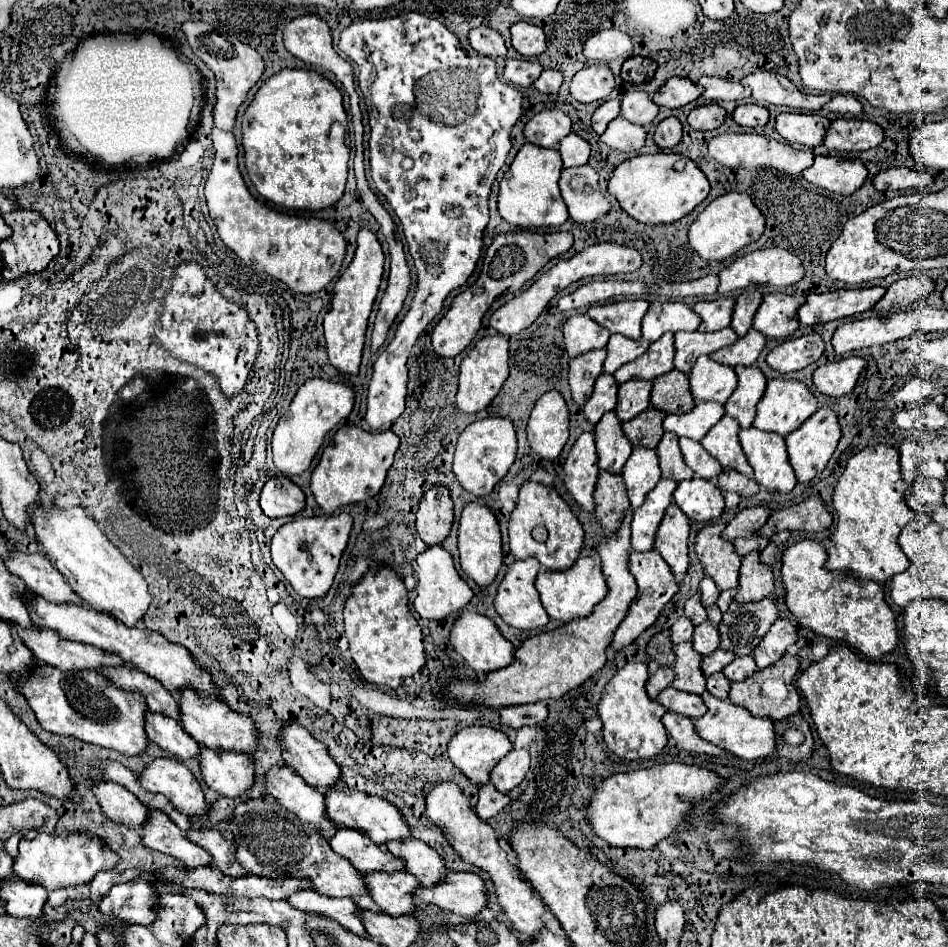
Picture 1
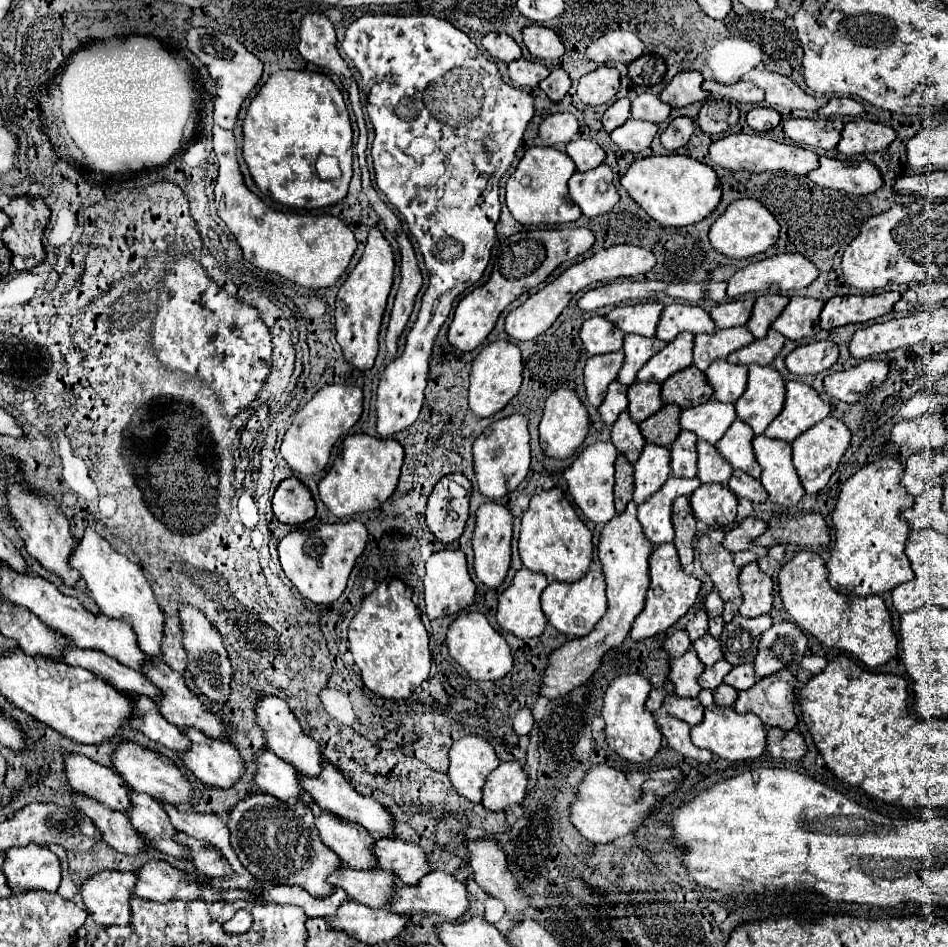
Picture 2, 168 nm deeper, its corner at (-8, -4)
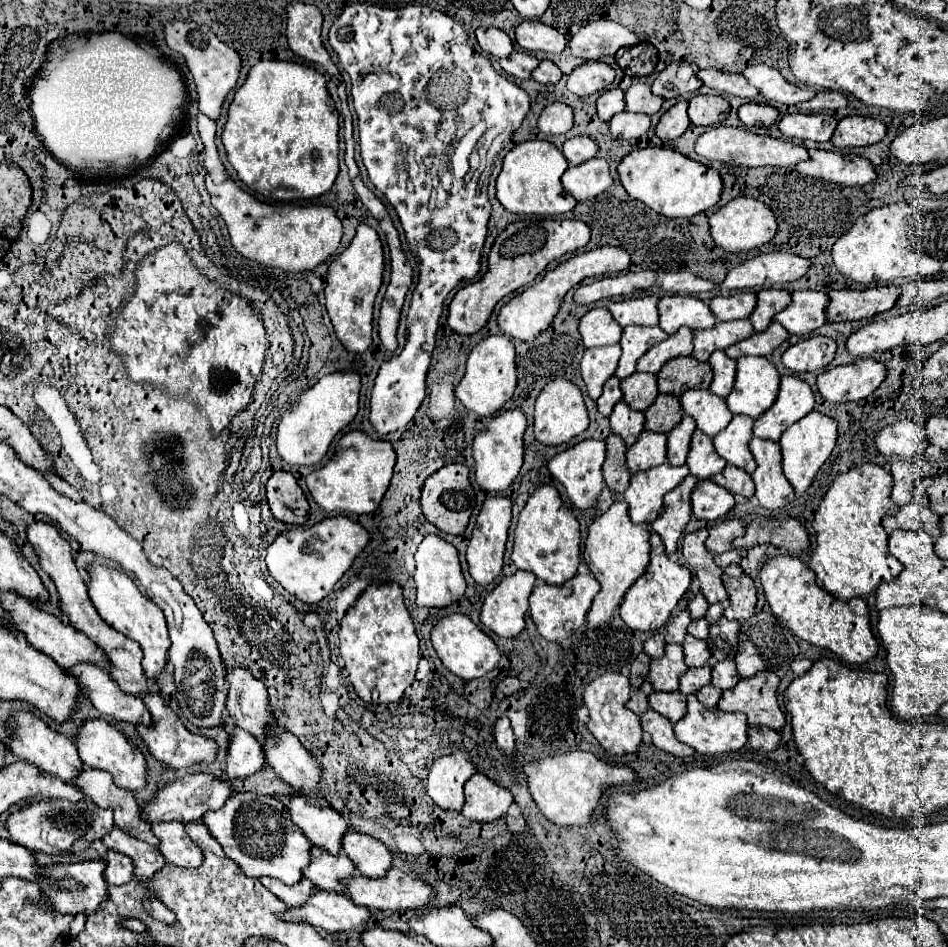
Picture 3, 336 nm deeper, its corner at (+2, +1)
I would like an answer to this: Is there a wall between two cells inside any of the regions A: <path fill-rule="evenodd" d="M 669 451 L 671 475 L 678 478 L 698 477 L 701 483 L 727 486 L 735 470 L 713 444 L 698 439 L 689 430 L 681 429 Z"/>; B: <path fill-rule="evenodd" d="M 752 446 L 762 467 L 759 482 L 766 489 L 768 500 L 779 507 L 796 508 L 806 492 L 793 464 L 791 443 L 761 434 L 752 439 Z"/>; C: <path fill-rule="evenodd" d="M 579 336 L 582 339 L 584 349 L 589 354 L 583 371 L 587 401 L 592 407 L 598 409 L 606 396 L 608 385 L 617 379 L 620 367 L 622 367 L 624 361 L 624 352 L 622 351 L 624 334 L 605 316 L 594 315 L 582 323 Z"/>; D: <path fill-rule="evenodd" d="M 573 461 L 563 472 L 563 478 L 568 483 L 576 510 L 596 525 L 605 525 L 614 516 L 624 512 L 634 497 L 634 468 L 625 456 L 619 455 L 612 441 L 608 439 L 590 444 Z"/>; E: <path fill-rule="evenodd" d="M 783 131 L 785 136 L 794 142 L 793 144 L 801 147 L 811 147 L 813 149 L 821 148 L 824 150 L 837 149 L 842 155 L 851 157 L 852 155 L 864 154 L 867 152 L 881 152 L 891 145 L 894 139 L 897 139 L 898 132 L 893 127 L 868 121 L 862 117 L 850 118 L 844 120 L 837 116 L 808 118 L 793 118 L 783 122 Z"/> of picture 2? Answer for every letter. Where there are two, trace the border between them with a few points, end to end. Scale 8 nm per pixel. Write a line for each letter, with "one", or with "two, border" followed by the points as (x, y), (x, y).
A: two, border (698, 439), (695, 444), (697, 476)
B: one
C: two, border (621, 349), (605, 353), (589, 357)
D: two, border (618, 454), (614, 460), (614, 482), (612, 486), (614, 510), (617, 513)
E: two, border (846, 120), (840, 132), (836, 145), (837, 148)

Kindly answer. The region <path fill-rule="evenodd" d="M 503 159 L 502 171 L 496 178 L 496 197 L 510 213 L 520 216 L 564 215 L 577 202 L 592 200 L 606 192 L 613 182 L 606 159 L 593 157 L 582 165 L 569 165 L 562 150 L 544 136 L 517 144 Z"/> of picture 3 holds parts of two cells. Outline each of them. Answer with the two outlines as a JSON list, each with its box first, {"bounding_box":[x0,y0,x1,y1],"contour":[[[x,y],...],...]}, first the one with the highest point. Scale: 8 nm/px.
[{"bounding_box":[496,137,577,217],"contour":[[[546,137],[517,144],[503,159],[502,171],[496,178],[496,197],[510,213],[525,217],[557,217],[574,209],[577,201],[564,190],[561,182],[569,167],[568,160]]]},{"bounding_box":[561,157,612,202],"contour":[[[593,157],[582,165],[569,165],[561,178],[562,186],[577,202],[592,200],[612,185],[610,164],[604,158]]]}]

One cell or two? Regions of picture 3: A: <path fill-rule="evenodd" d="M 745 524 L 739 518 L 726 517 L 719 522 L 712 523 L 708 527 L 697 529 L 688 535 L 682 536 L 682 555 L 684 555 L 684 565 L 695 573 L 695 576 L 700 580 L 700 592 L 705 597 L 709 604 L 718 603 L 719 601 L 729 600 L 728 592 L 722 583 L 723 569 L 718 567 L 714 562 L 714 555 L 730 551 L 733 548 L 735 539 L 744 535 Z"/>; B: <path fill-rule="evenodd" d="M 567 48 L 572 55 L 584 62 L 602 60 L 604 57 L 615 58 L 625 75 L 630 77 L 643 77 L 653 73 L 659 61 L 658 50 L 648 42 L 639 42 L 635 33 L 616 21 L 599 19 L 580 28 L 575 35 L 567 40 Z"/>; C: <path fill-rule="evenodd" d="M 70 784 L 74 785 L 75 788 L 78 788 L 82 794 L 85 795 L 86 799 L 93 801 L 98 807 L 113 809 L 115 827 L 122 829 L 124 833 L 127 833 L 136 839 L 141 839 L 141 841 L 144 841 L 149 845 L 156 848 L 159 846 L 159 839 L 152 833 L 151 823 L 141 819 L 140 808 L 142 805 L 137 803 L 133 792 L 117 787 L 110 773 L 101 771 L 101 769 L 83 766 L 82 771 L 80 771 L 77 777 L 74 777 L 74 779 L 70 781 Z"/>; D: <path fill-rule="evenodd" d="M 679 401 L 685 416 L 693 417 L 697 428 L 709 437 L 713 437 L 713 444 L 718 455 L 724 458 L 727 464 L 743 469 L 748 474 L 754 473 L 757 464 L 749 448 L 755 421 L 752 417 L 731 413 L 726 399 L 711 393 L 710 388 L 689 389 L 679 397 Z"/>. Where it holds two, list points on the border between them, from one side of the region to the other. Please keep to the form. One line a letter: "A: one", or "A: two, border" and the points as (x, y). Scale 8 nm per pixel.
A: two, border (707, 527), (707, 536), (703, 541), (703, 545), (713, 555)
B: two, border (638, 42), (630, 46), (622, 46), (615, 53), (614, 57)
C: one
D: two, border (734, 414), (727, 425), (713, 437)

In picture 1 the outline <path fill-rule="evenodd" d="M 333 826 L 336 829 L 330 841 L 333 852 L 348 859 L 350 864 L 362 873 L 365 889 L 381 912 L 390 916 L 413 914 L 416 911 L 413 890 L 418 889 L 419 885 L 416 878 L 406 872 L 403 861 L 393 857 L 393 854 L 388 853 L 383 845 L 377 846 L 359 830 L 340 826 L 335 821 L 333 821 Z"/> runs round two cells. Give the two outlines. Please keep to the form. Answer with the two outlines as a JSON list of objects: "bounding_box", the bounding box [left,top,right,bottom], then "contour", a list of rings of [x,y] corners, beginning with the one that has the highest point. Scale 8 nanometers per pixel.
[{"bounding_box":[331,821,404,875],"contour":[[[333,821],[336,833],[331,838],[331,847],[338,854],[350,861],[362,875],[370,872],[396,872],[404,870],[403,861],[388,853],[383,845],[377,846],[368,836],[359,830],[340,826]]]},{"bounding_box":[363,869,419,916],"contour":[[[406,869],[396,872],[370,872],[363,875],[365,889],[380,908],[390,916],[413,914],[416,911],[413,890],[419,885]]]}]

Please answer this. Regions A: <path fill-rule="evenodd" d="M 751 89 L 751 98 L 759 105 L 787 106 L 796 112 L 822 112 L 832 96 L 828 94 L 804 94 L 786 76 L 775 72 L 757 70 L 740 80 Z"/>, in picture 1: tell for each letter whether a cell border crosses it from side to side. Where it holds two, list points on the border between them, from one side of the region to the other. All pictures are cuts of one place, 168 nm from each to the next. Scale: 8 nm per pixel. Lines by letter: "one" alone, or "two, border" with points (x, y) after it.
A: one

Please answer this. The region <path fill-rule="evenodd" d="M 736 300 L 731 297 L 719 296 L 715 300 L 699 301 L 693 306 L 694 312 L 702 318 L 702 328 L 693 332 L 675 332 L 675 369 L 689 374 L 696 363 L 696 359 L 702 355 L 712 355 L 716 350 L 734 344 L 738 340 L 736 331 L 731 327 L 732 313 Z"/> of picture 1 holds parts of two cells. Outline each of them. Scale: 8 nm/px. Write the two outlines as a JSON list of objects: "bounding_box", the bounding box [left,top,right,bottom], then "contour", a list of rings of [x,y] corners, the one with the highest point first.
[{"bounding_box":[693,296,735,332],"contour":[[[719,296],[715,300],[696,302],[693,310],[702,318],[702,328],[707,332],[715,332],[731,327],[735,302],[734,298]]]},{"bounding_box":[675,327,738,374],"contour":[[[732,327],[715,332],[707,332],[703,328],[693,330],[693,332],[675,332],[675,369],[689,374],[698,357],[712,355],[716,350],[734,344],[738,338]]]}]

